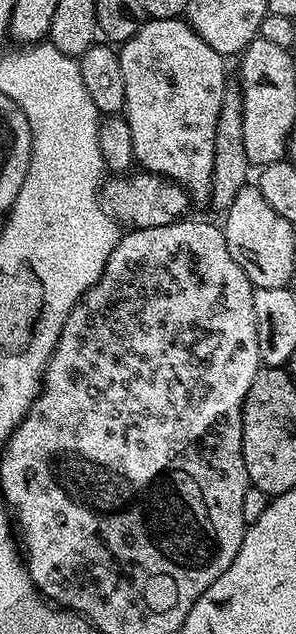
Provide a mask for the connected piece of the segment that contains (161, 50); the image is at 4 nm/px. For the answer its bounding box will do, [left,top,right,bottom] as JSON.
[119,19,226,205]

